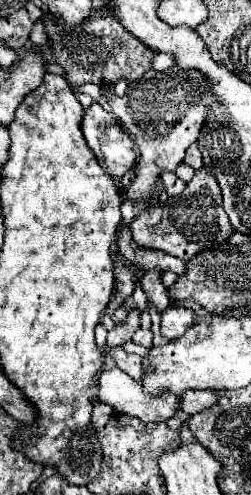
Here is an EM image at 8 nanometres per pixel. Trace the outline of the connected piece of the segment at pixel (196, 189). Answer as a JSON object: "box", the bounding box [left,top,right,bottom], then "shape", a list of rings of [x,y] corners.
{"box":[131,167,233,261],"shape":[[[209,167],[199,169],[181,195],[169,197],[165,203],[151,201],[149,207],[145,207],[131,223],[131,235],[139,247],[159,249],[183,261],[189,261],[189,257],[201,249],[221,245],[227,241],[229,233],[233,233],[233,227],[227,213],[223,211],[221,189]]]}

